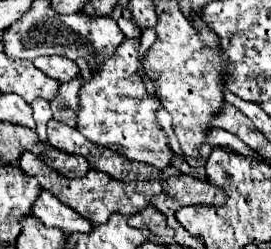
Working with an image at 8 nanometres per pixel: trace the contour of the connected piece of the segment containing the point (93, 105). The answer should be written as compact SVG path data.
M141 37L129 39L115 49L115 53L105 59L93 77L81 85L79 91L79 119L77 129L95 145L117 151L129 161L149 163L157 169L171 165L173 151L169 139L157 121L157 109L161 107L161 97L151 95L139 75L139 45Z

